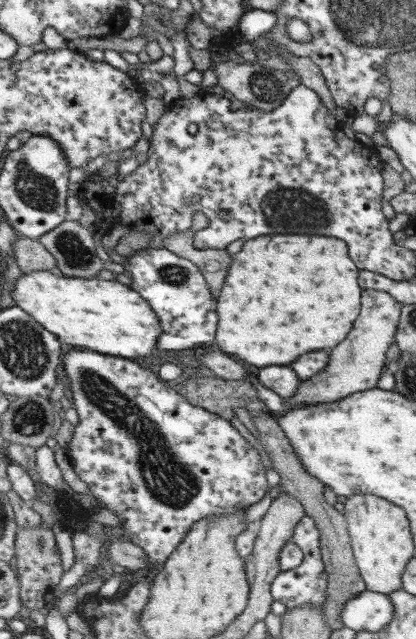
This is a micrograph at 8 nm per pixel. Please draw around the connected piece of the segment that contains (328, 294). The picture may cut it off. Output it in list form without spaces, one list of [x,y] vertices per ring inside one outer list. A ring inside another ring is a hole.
[[[306,234],[306,236],[266,236],[248,240],[232,262],[230,276],[220,294],[218,344],[222,352],[236,354],[249,364],[284,366],[296,362],[302,354],[334,348],[344,342],[360,316],[362,288],[358,284],[361,268],[350,258],[343,239]]]

